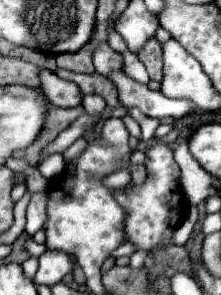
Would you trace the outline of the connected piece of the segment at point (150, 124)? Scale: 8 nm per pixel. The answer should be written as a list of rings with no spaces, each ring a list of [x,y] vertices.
[[[129,109],[129,115],[135,117],[135,119],[139,121],[141,131],[143,131],[143,141],[149,141],[149,139],[153,137],[153,133],[155,133],[159,121],[157,121],[157,119],[149,119],[149,117],[145,117],[139,109]]]

